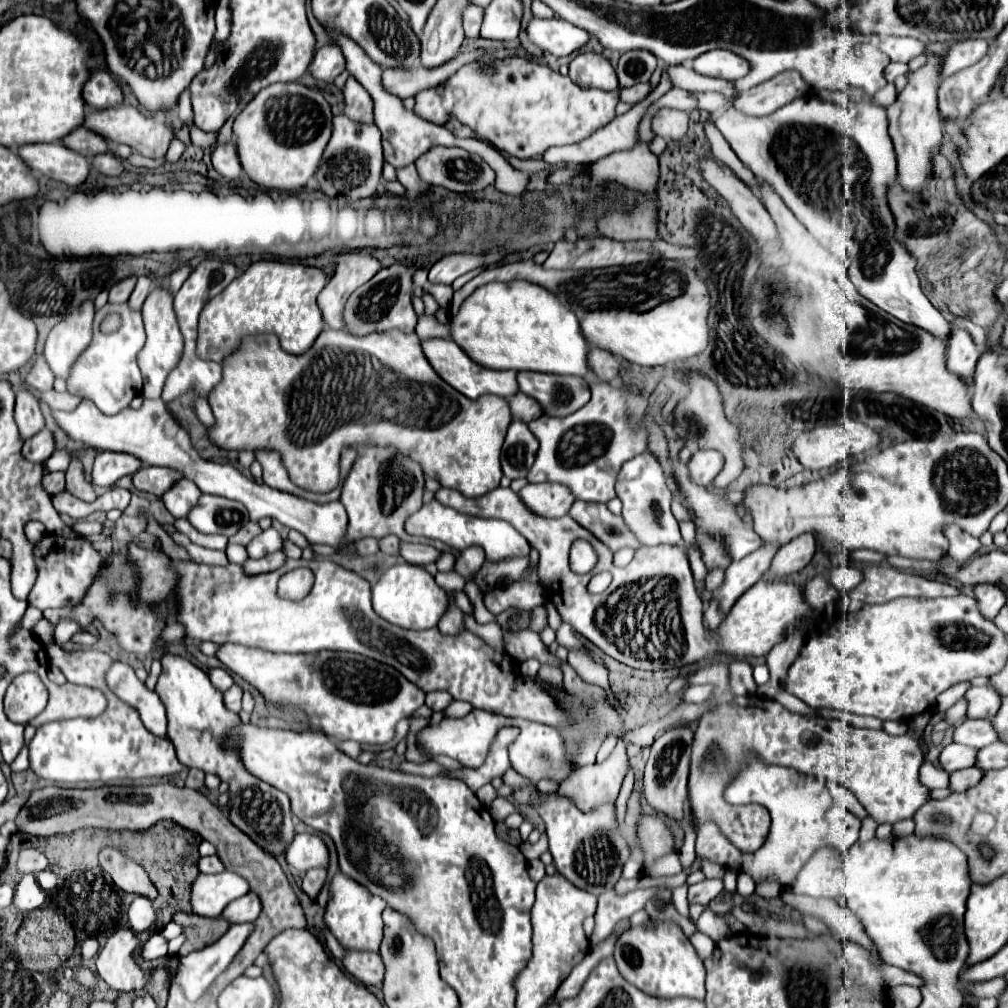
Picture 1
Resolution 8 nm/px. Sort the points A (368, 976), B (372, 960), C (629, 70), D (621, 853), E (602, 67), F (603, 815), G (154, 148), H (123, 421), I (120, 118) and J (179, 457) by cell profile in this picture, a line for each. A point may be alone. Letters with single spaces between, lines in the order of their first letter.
A B
C
D F
E
G I
H J

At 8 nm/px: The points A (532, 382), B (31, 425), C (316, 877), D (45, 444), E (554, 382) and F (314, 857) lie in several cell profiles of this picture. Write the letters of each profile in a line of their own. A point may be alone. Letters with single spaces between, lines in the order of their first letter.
A E
B
C
D
F

